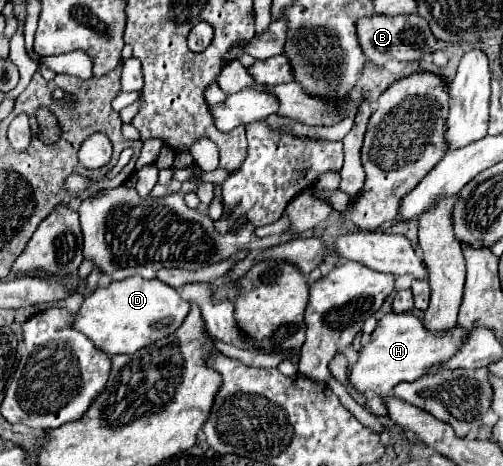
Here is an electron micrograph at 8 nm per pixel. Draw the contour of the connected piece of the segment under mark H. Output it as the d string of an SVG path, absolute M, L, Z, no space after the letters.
M386 313L372 331L370 343L360 347L358 361L348 367L348 383L358 393L372 391L376 395L388 397L398 383L420 379L422 375L426 375L426 367L442 363L442 359L450 359L450 355L458 351L462 339L468 333L470 331L456 325L446 335L434 335L432 331L426 331L426 327L422 327L422 321L412 313Z

